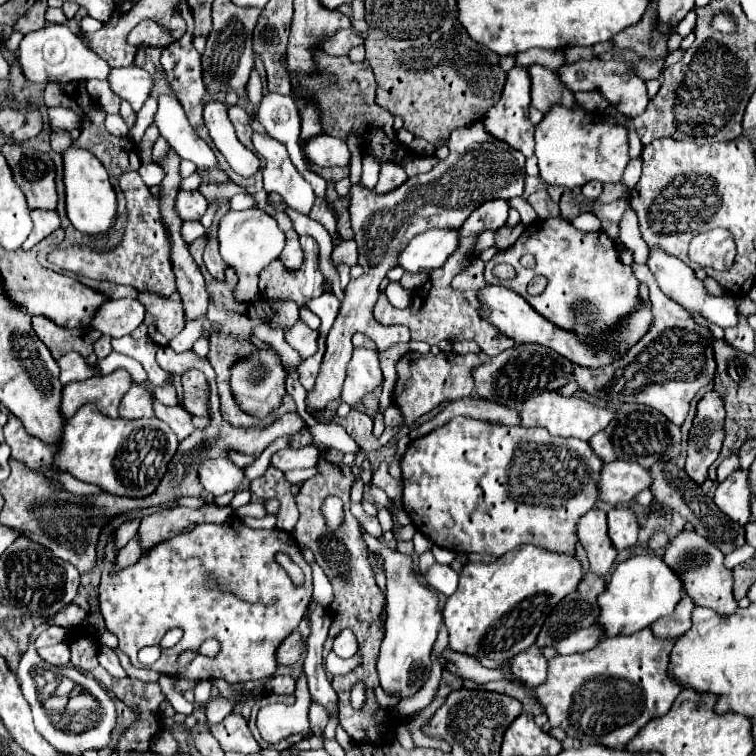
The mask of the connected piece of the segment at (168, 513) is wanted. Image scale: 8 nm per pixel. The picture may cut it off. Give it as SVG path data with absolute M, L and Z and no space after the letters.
M207 505L203 509L165 507L141 519L141 525L137 531L141 551L147 553L161 541L167 541L185 531L191 531L201 523L223 523L231 513L233 513L231 507L217 507L217 505Z

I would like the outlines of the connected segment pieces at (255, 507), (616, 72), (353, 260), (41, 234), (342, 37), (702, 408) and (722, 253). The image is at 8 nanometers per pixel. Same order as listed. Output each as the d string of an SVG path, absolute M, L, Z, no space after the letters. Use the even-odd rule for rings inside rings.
M247 503L247 505L243 505L243 507L239 507L239 509L235 509L235 513L243 519L243 517L265 517L267 513L265 513L265 507L263 507L263 503Z
M593 57L591 61L577 61L571 65L563 65L555 71L555 75L573 93L577 93L577 91L599 91L619 113L623 113L625 117L631 117L631 119L641 115L649 103L645 81L641 77L637 77L635 73L631 73L631 69L627 69L627 65L621 61L613 61L613 59L601 61L599 57Z
M341 241L335 249L333 249L333 263L347 263L349 267L357 265L357 245L355 241Z
M31 209L31 219L35 223L31 235L27 237L27 241L23 243L21 249L29 251L33 245L37 245L39 241L43 241L45 237L49 237L53 231L57 231L61 227L59 215L57 211L43 211L43 209Z
M339 29L337 33L333 33L331 37L327 37L323 43L321 43L321 49L327 53L327 55L347 55L351 47L355 45L363 45L363 39L355 33L355 31L349 31L349 29Z
M709 391L697 403L697 415L689 431L687 441L687 461L685 469L691 479L699 485L707 479L707 469L719 457L723 443L723 425L725 425L725 407L723 397L717 391Z
M713 229L697 235L689 247L689 259L703 267L729 269L735 259L735 243L725 229Z

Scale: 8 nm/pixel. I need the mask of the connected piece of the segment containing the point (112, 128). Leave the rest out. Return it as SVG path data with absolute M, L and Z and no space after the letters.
M117 113L117 115L107 115L107 119L105 119L105 127L107 127L109 133L119 135L119 137L125 137L125 135L129 133L129 127L127 127L127 123L121 119L119 113Z

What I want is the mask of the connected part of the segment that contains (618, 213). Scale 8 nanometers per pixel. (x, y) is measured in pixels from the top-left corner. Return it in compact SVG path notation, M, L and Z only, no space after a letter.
M617 199L609 205L603 205L603 203L595 203L595 209L593 209L593 215L599 217L599 219L607 219L607 221L613 221L613 223L619 223L619 219L623 217L623 211L627 209L627 201L623 199Z

